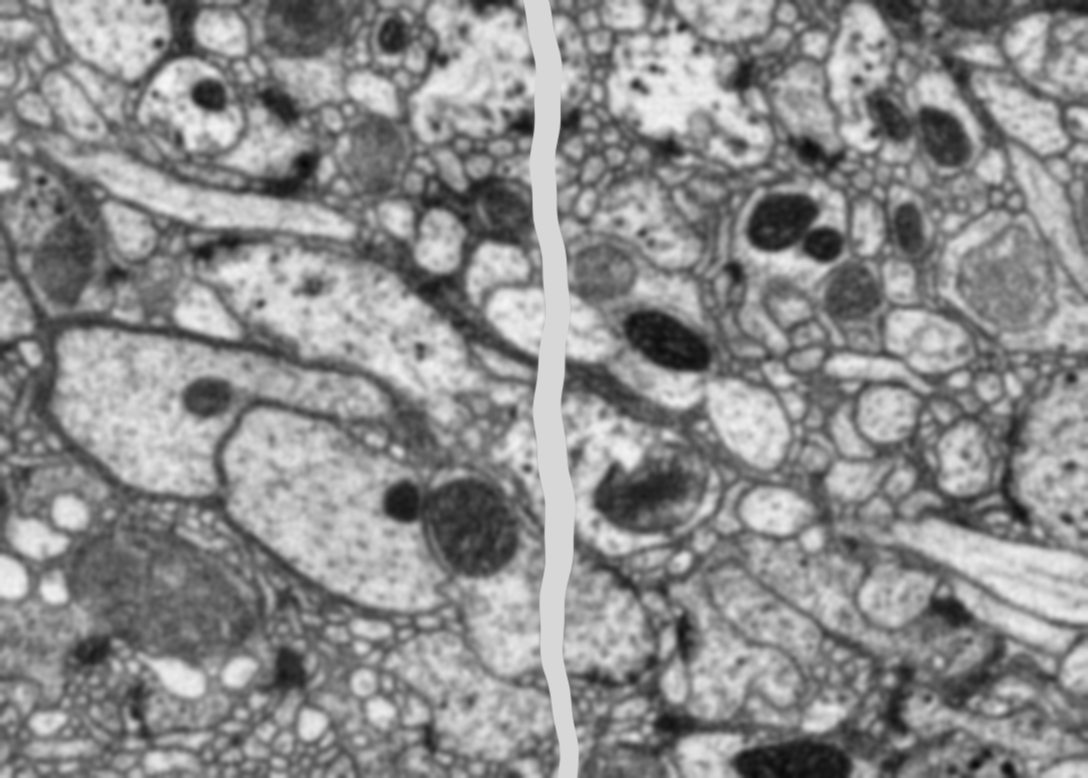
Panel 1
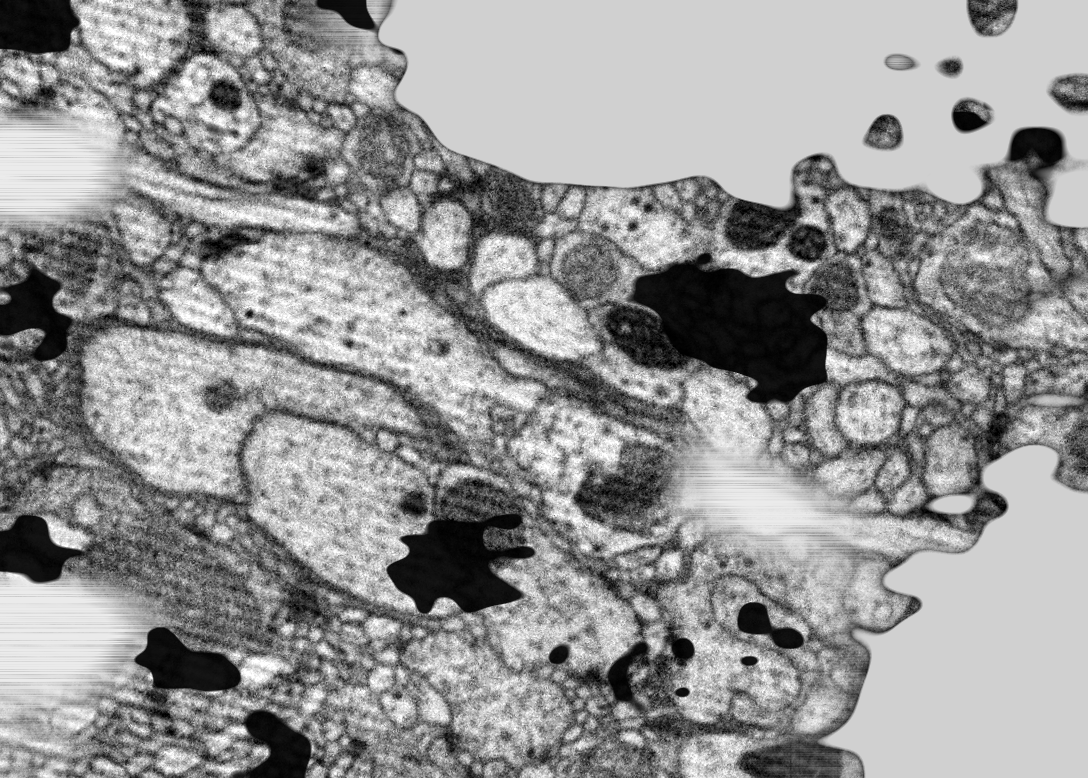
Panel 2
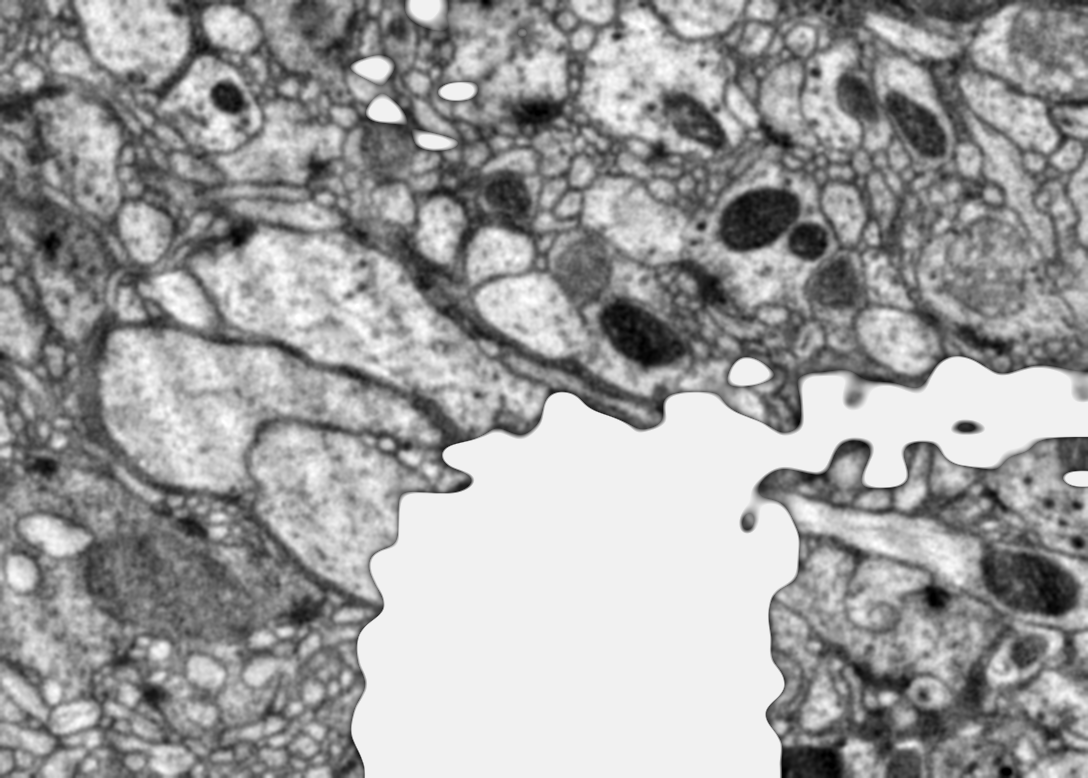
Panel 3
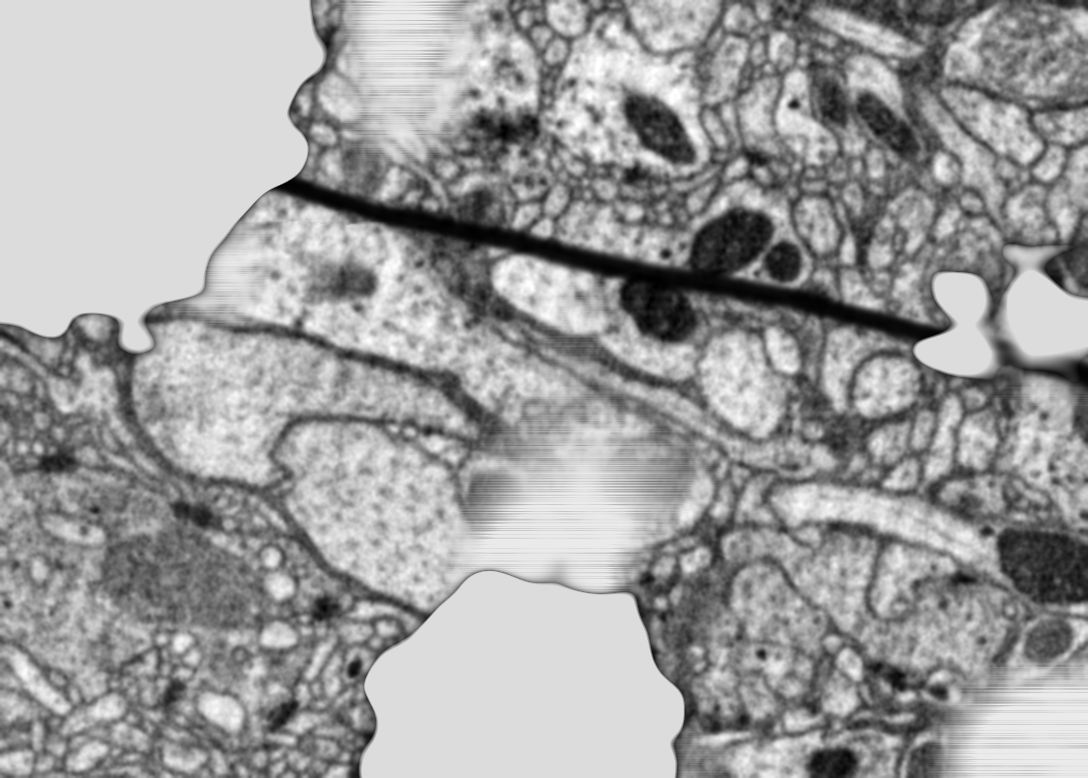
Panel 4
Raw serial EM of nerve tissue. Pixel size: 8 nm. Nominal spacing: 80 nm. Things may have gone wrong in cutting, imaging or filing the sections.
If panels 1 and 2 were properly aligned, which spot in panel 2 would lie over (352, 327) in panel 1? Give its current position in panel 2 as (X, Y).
(362, 326)

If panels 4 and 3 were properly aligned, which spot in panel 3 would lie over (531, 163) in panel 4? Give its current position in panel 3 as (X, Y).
(555, 141)

